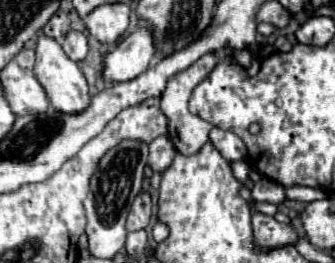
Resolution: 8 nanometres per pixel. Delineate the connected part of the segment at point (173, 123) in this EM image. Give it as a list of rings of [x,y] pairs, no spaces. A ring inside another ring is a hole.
[[[204,54],[200,60],[196,60],[186,72],[180,72],[178,76],[174,76],[174,80],[170,80],[170,84],[166,86],[166,90],[162,92],[162,102],[160,108],[164,112],[164,116],[168,118],[168,134],[170,140],[174,142],[176,150],[182,154],[194,154],[198,152],[206,142],[208,142],[208,132],[212,130],[212,124],[202,120],[200,116],[194,116],[188,112],[188,100],[192,90],[212,72],[212,68],[218,64],[218,58],[214,54]]]

